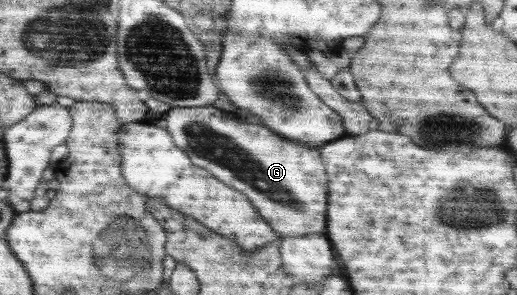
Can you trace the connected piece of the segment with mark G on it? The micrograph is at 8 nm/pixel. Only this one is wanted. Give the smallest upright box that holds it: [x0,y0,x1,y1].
[165,105,327,236]

